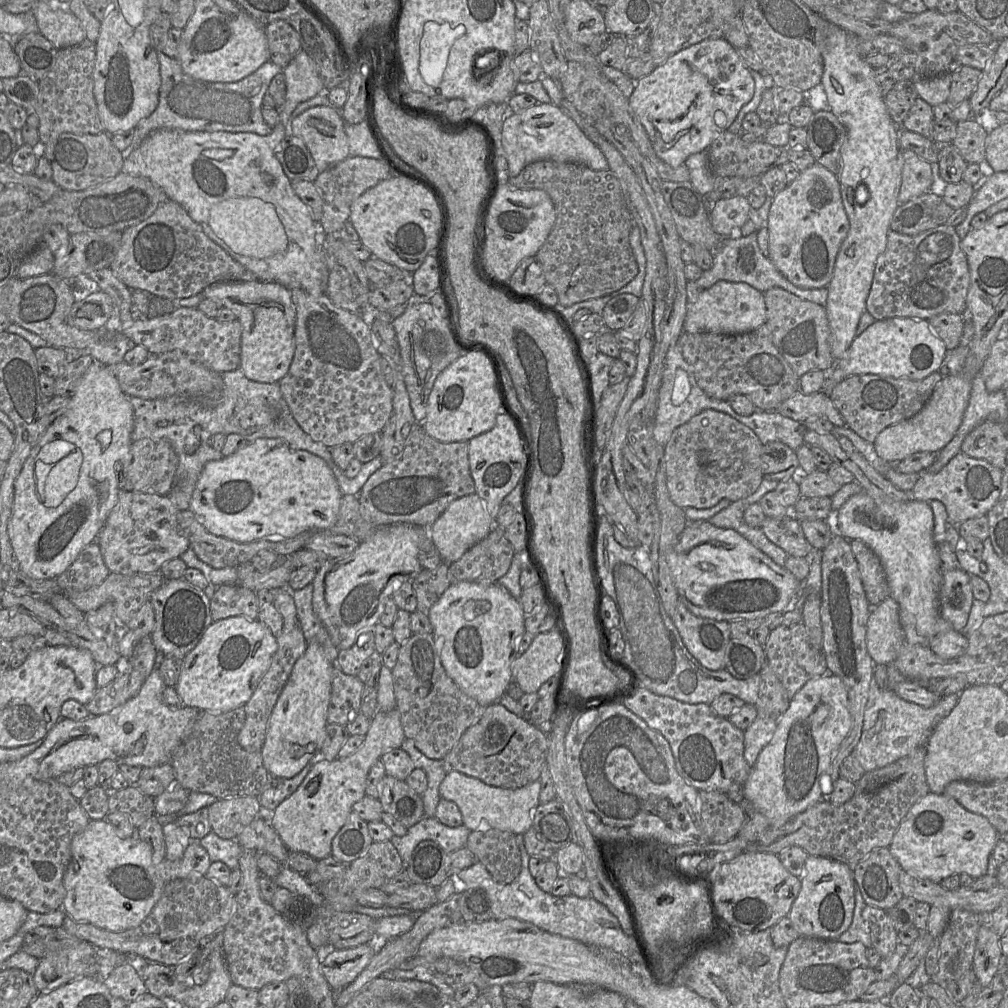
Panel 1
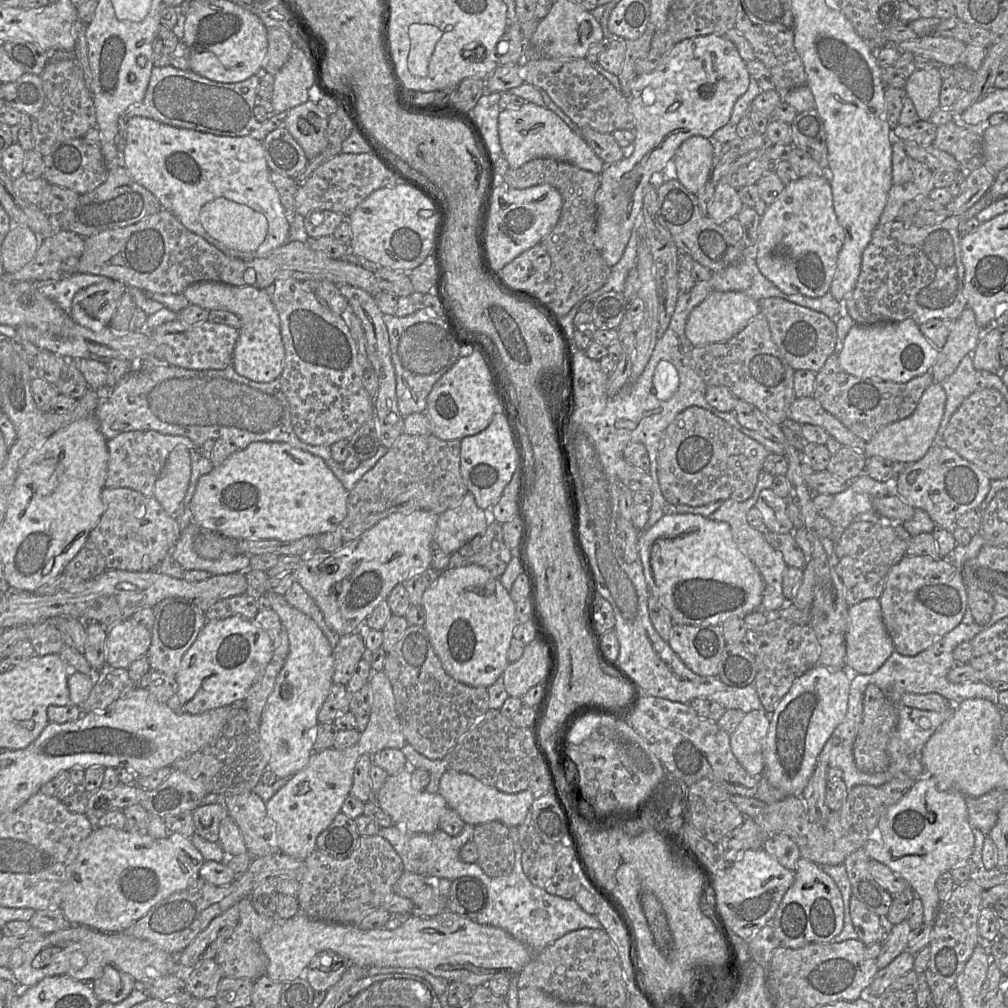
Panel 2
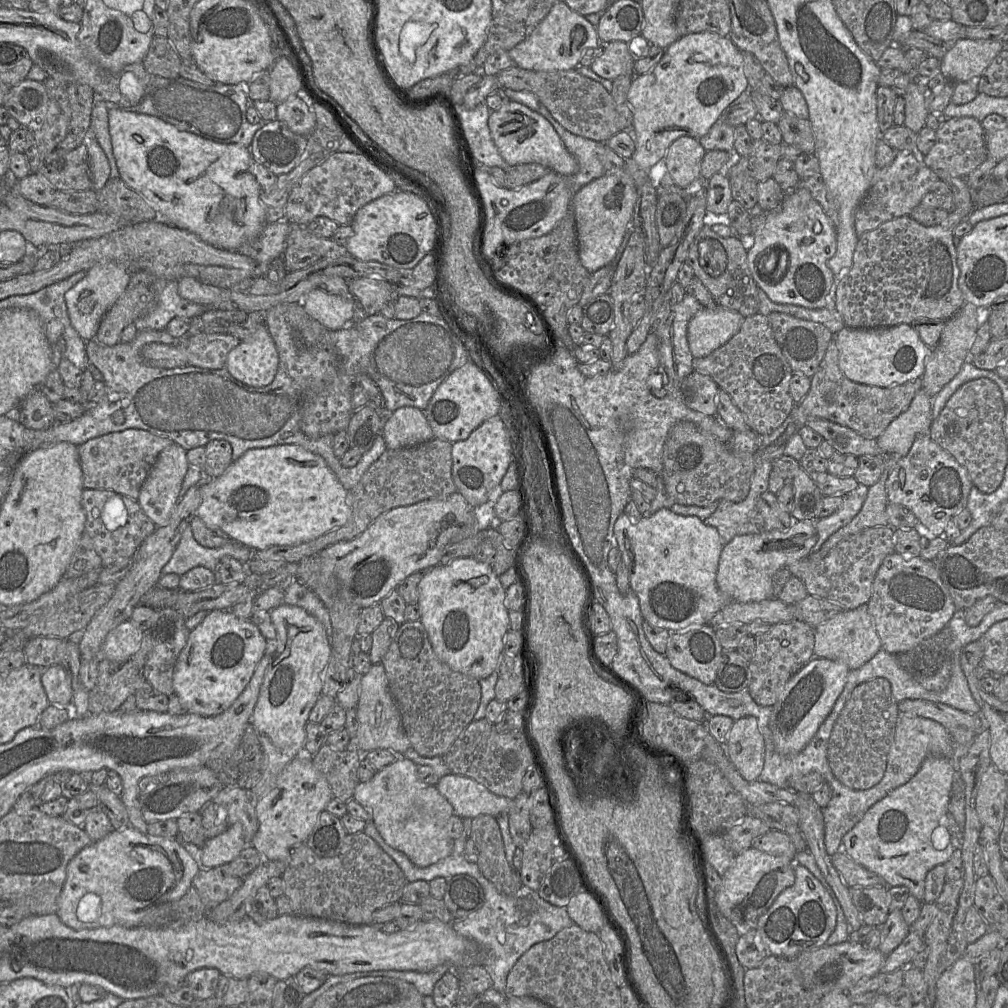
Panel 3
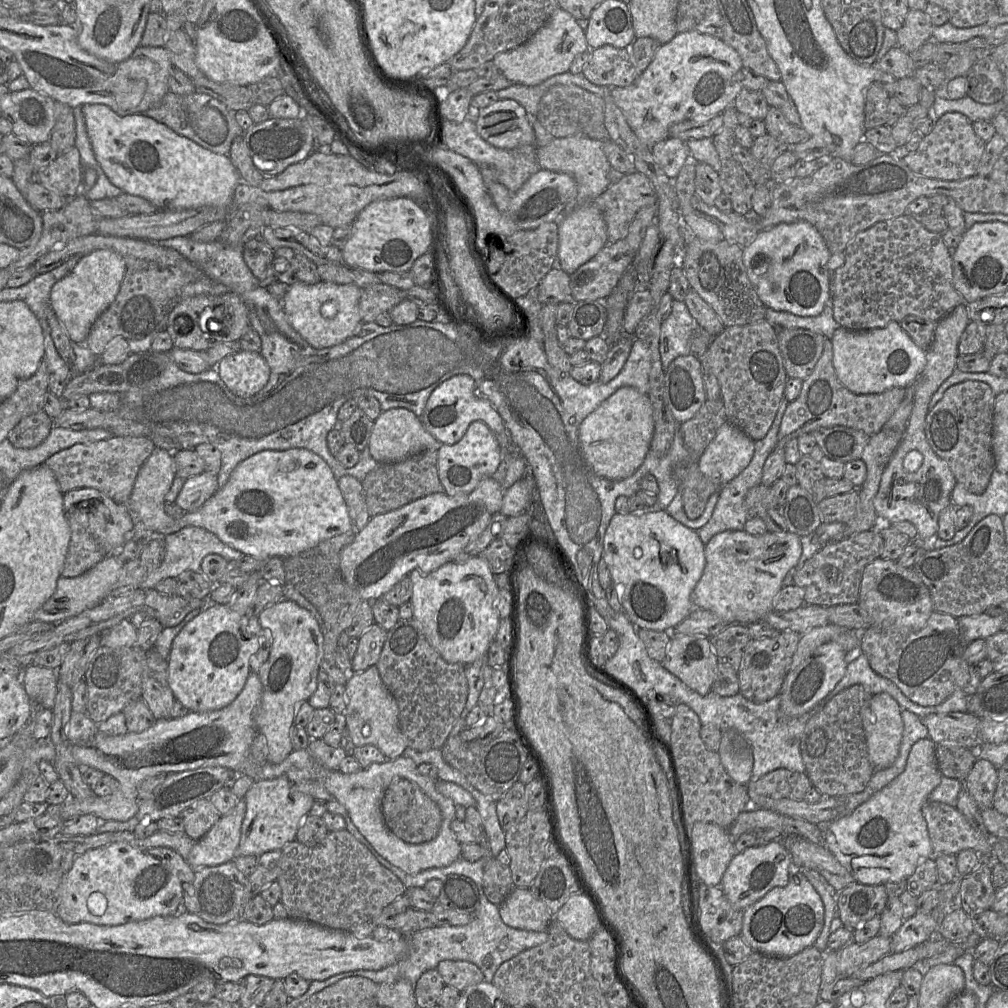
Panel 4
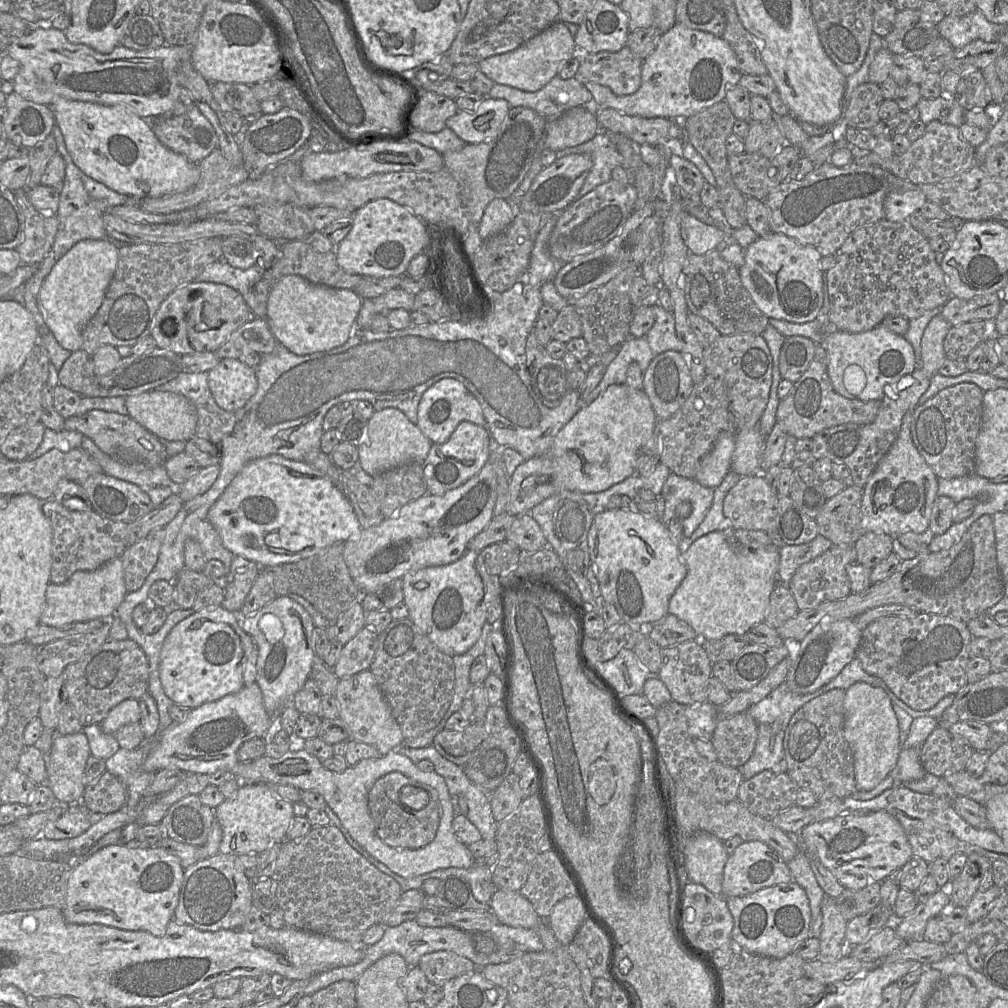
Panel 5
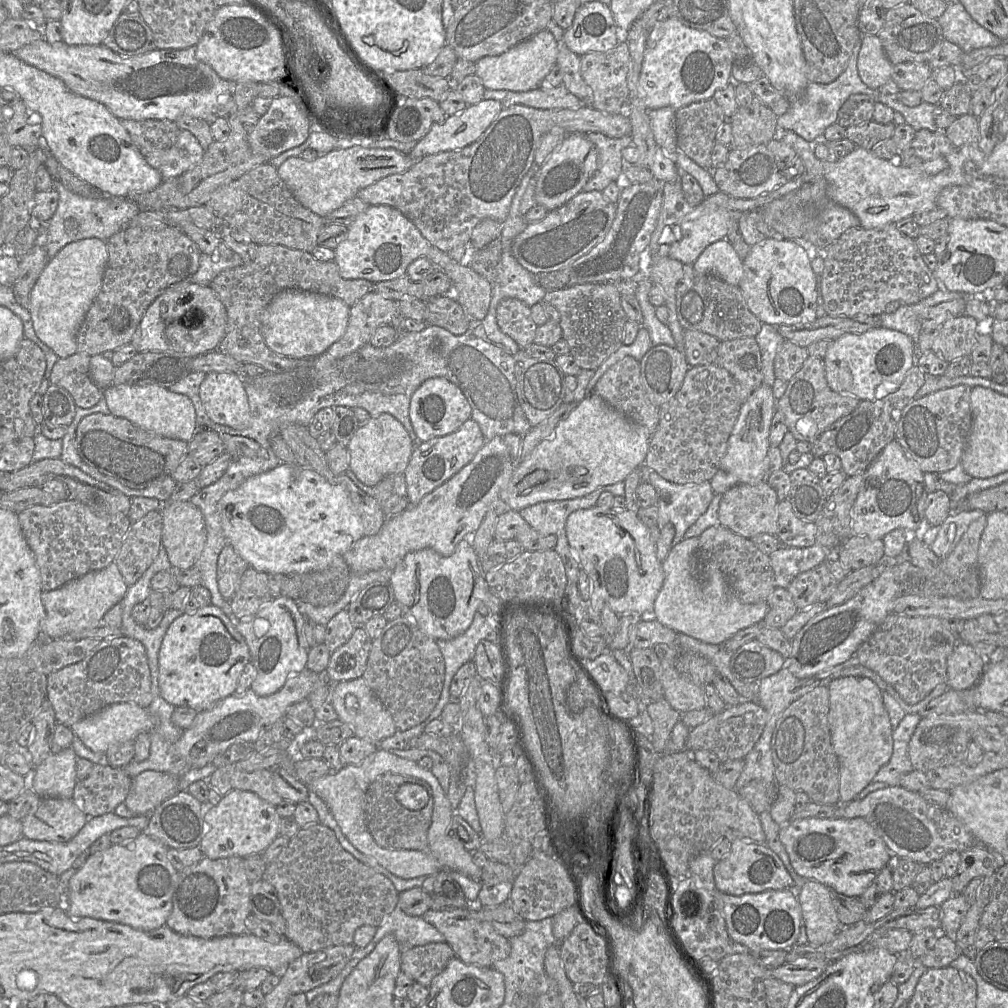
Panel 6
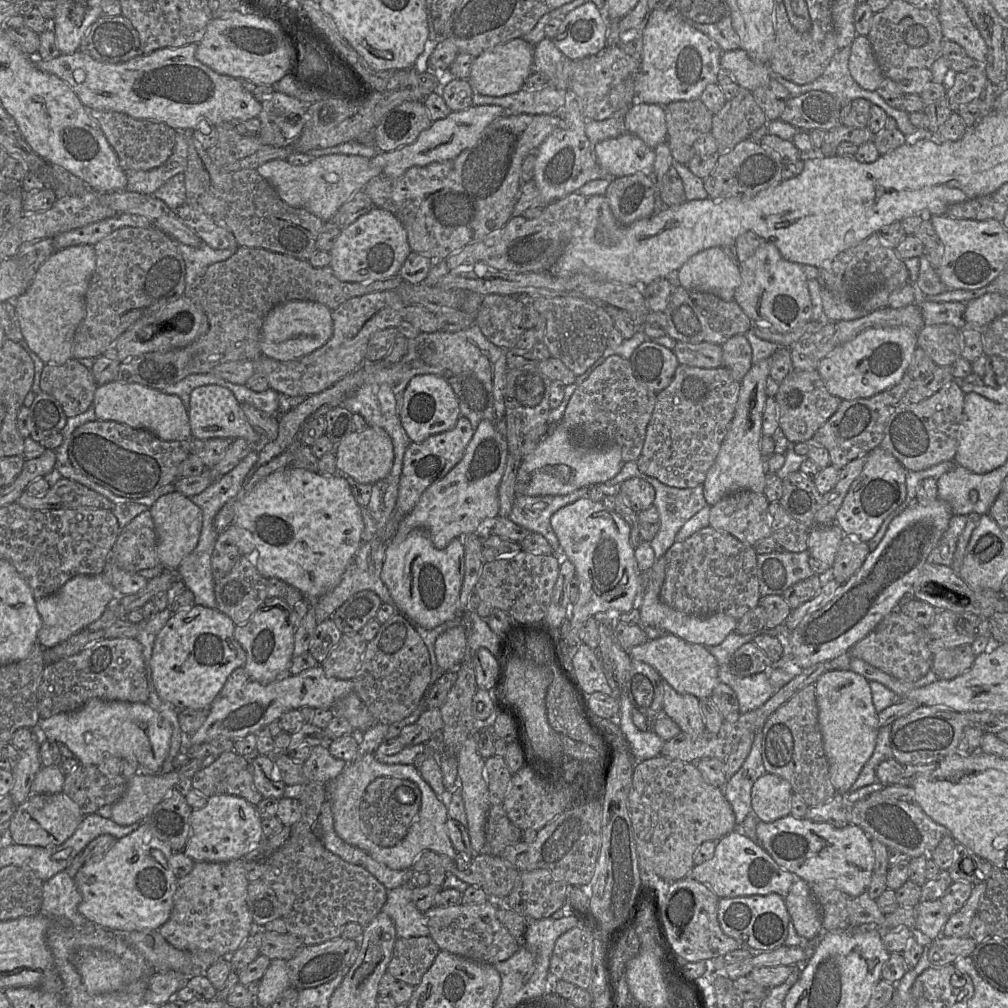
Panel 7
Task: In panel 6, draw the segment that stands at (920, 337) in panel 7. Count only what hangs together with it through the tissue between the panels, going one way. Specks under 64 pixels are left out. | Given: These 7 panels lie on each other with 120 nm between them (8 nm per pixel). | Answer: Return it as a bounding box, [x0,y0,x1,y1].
[931,316,977,363]

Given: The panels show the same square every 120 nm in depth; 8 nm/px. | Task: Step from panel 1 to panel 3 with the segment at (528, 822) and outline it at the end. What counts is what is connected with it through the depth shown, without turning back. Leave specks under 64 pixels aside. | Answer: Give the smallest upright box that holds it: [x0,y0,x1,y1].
[436,774,512,818]

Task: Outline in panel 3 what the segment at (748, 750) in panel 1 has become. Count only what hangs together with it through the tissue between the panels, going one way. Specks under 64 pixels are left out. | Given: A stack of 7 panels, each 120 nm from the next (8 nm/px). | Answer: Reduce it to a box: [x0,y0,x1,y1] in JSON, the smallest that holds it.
[725,716,765,781]

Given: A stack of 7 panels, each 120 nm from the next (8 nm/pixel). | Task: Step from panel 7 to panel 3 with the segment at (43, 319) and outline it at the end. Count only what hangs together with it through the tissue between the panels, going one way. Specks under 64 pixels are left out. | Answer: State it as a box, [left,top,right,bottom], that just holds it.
[65,262,131,341]

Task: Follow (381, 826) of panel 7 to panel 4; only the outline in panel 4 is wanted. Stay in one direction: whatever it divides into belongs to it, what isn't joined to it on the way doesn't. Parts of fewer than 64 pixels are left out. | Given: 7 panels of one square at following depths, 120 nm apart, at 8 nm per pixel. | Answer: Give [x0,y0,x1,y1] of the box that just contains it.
[382,778,442,844]

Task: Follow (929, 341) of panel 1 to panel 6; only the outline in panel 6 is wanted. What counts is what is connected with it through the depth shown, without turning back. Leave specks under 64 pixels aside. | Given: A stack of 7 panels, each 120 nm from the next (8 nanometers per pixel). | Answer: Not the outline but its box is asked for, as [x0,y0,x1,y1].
[823,327,916,401]

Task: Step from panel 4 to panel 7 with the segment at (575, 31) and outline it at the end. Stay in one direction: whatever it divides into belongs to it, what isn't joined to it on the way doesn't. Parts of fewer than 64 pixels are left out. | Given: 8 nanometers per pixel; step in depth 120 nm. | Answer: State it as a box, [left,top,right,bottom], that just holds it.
[468,38,534,96]

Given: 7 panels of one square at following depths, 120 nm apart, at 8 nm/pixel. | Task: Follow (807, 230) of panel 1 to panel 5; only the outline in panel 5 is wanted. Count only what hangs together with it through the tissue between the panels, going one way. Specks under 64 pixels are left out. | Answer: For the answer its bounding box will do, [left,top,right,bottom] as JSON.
[740,232,823,323]

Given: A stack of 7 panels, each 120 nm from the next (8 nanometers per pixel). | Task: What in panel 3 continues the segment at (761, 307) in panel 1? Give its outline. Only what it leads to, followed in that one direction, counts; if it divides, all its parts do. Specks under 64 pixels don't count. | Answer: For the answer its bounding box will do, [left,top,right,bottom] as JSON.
[688,307,745,358]

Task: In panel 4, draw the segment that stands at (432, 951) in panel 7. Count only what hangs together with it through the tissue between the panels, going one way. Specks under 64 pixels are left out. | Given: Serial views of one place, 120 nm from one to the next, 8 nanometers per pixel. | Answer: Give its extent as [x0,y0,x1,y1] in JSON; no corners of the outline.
[436,960,484,991]

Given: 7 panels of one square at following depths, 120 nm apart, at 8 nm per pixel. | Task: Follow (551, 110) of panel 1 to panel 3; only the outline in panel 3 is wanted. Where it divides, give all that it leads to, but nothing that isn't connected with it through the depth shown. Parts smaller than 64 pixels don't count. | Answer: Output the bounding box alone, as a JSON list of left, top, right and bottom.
[488,101,578,176]

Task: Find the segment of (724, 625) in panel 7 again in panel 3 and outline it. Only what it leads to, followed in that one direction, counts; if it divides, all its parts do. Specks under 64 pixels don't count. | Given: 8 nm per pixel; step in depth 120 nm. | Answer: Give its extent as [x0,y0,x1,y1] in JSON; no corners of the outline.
[716,520,818,602]

